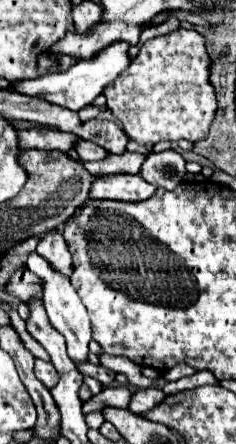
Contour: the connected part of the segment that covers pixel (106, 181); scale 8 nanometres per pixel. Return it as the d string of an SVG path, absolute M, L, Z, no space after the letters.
M113 174L99 176L91 184L89 196L93 200L121 200L121 202L141 202L155 194L155 186L145 182L141 176Z

